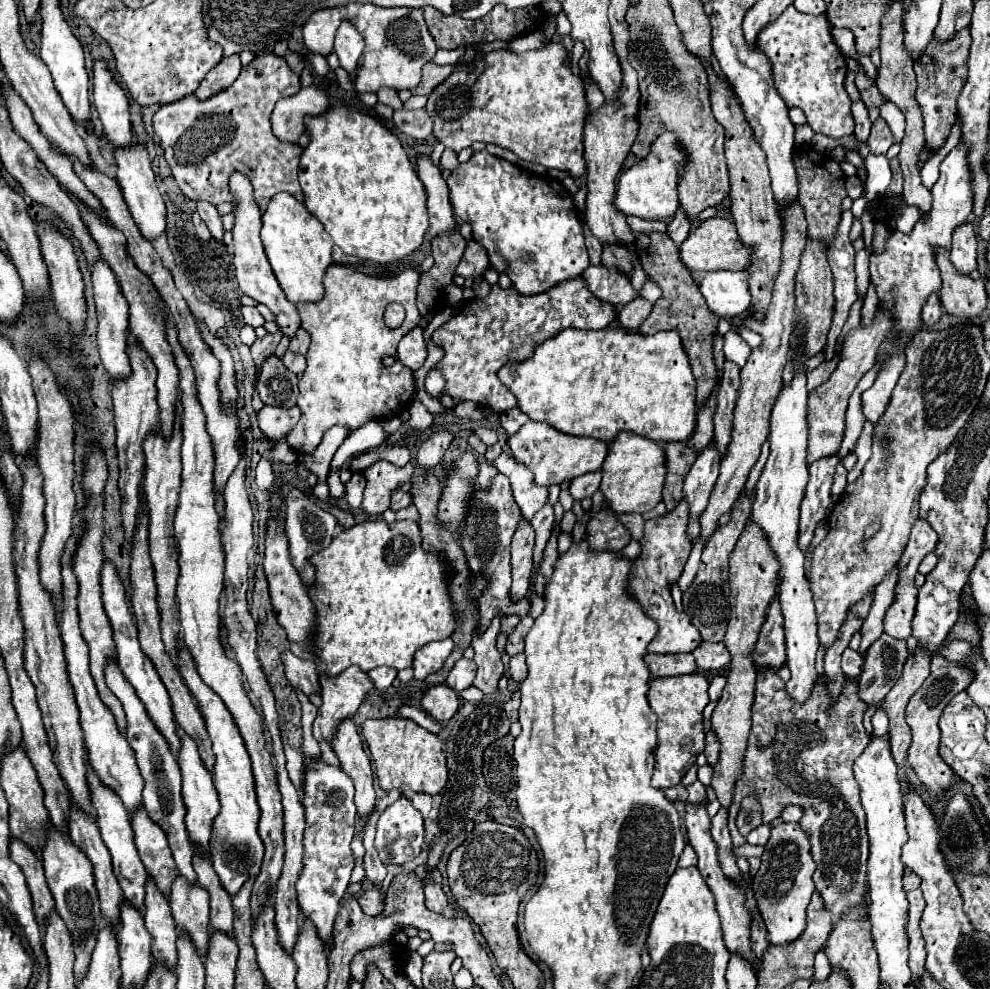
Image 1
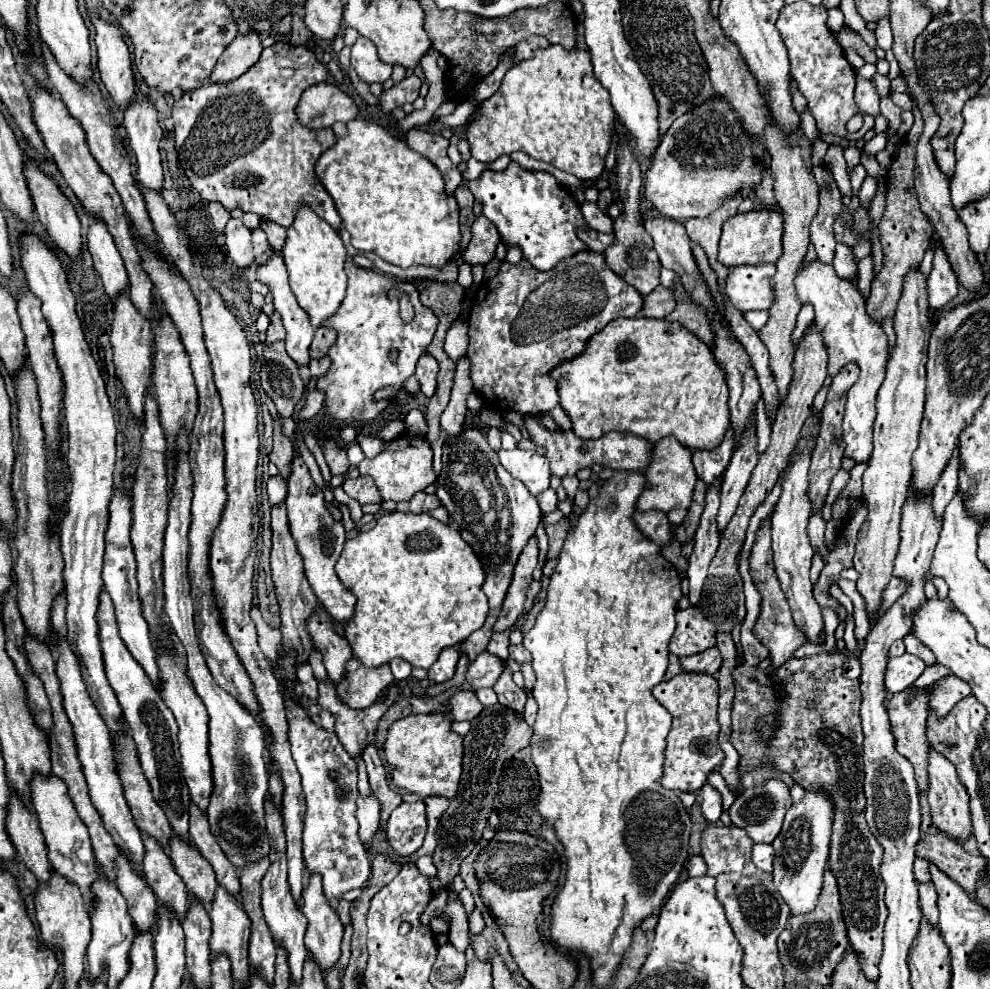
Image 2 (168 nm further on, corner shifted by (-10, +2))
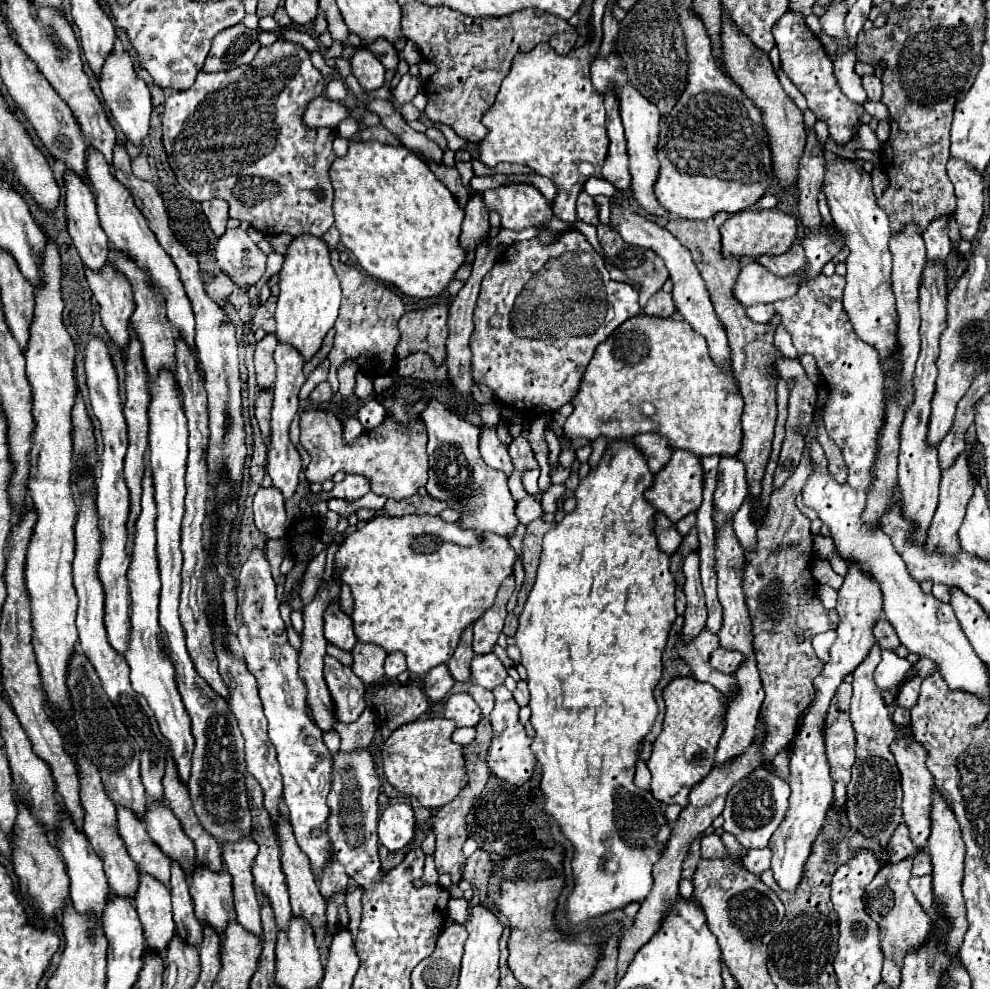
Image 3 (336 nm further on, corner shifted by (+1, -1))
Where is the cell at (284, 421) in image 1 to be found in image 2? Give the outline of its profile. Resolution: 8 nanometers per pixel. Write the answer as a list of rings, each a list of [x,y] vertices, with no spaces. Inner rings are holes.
[[[313,390],[313,392],[305,398],[303,408],[301,408],[299,414],[297,414],[297,420],[299,420],[299,422],[311,420],[311,418],[321,410],[321,406],[323,406],[323,394],[321,394],[319,390]]]

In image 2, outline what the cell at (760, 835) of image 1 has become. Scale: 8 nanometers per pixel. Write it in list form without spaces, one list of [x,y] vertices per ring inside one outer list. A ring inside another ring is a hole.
[[[771,778],[761,786],[753,786],[753,788],[743,790],[735,798],[733,806],[729,808],[729,816],[731,816],[731,822],[737,828],[743,828],[755,842],[771,844],[781,830],[781,824],[783,824],[783,818],[785,818],[785,812],[789,806],[791,806],[791,796],[789,796],[787,786],[781,780]]]

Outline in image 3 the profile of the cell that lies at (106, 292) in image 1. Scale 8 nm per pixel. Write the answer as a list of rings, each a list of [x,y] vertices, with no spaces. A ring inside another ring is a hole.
[[[72,171],[64,173],[64,185],[66,185],[66,221],[68,221],[68,233],[72,237],[74,247],[78,249],[82,261],[90,269],[102,269],[104,263],[108,263],[108,237],[104,235],[98,215],[96,215],[96,203],[92,197],[90,187],[80,179],[80,175],[72,175]]]

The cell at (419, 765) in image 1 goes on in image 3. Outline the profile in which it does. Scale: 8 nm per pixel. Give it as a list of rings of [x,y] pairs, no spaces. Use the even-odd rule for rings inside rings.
[[[418,719],[402,725],[386,739],[382,745],[384,775],[398,793],[416,797],[428,809],[438,809],[450,803],[460,789],[466,787],[464,747],[450,739],[454,729],[456,725],[448,719]]]

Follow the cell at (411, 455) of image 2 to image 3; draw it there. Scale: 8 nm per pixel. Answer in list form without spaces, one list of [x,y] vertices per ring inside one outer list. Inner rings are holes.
[[[402,385],[400,391],[386,393],[382,407],[386,411],[384,421],[372,431],[362,431],[350,445],[342,441],[342,421],[330,409],[308,409],[300,413],[300,443],[310,455],[306,467],[306,479],[310,483],[324,483],[332,479],[338,471],[358,473],[370,479],[372,491],[390,499],[412,497],[428,481],[428,455],[426,455],[426,431],[424,421],[410,413],[410,405],[418,403],[422,391],[412,385]],[[412,393],[416,393],[412,397]]]

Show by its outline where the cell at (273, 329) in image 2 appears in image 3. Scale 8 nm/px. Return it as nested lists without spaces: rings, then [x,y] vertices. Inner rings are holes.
[[[270,295],[270,299],[260,305],[254,313],[252,319],[252,331],[256,329],[264,329],[266,333],[272,333],[276,329],[276,321],[274,321],[274,307],[276,307],[276,295]]]

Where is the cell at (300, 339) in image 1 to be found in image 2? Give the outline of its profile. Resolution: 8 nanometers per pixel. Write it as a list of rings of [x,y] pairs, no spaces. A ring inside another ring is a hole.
[[[317,328],[317,330],[315,330],[315,338],[313,338],[313,342],[311,342],[311,348],[309,348],[311,358],[323,358],[323,356],[327,354],[327,350],[331,348],[333,340],[335,340],[335,332],[333,332],[333,330]]]

